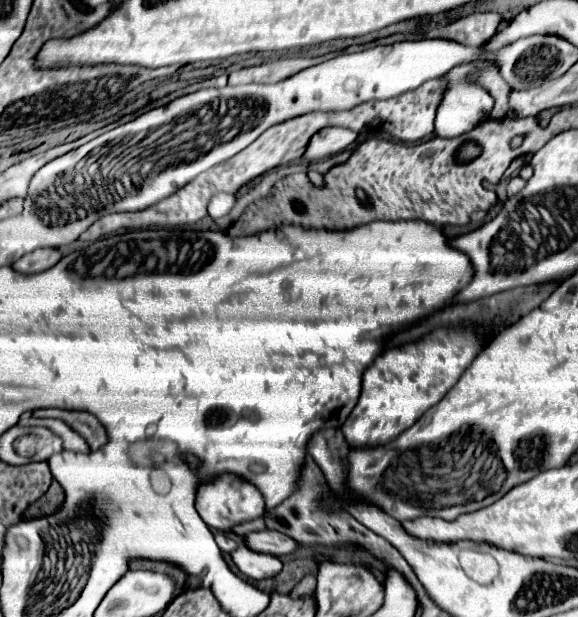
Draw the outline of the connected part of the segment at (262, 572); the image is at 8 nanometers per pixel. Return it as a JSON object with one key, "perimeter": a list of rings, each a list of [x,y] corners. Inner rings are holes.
{"perimeter":[[[238,546],[232,554],[234,564],[238,566],[238,570],[254,580],[260,578],[272,578],[282,570],[282,562],[276,556],[266,556],[266,554],[256,554],[252,550],[248,550],[246,546]]]}

